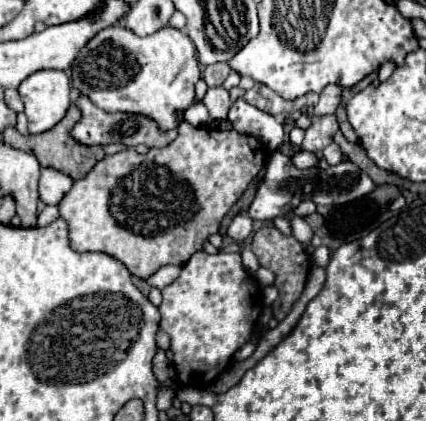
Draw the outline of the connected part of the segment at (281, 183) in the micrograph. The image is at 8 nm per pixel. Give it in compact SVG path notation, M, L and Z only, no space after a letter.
M273 153L271 163L267 165L265 179L261 181L257 195L247 213L251 219L269 221L273 217L285 217L289 211L293 211L305 199L309 199L317 205L345 205L345 203L351 203L355 199L369 195L373 191L373 187L375 187L375 183L369 179L369 175L351 161L341 161L339 165L329 167L329 169L317 169L317 167L295 169L289 157L285 157L281 153Z

